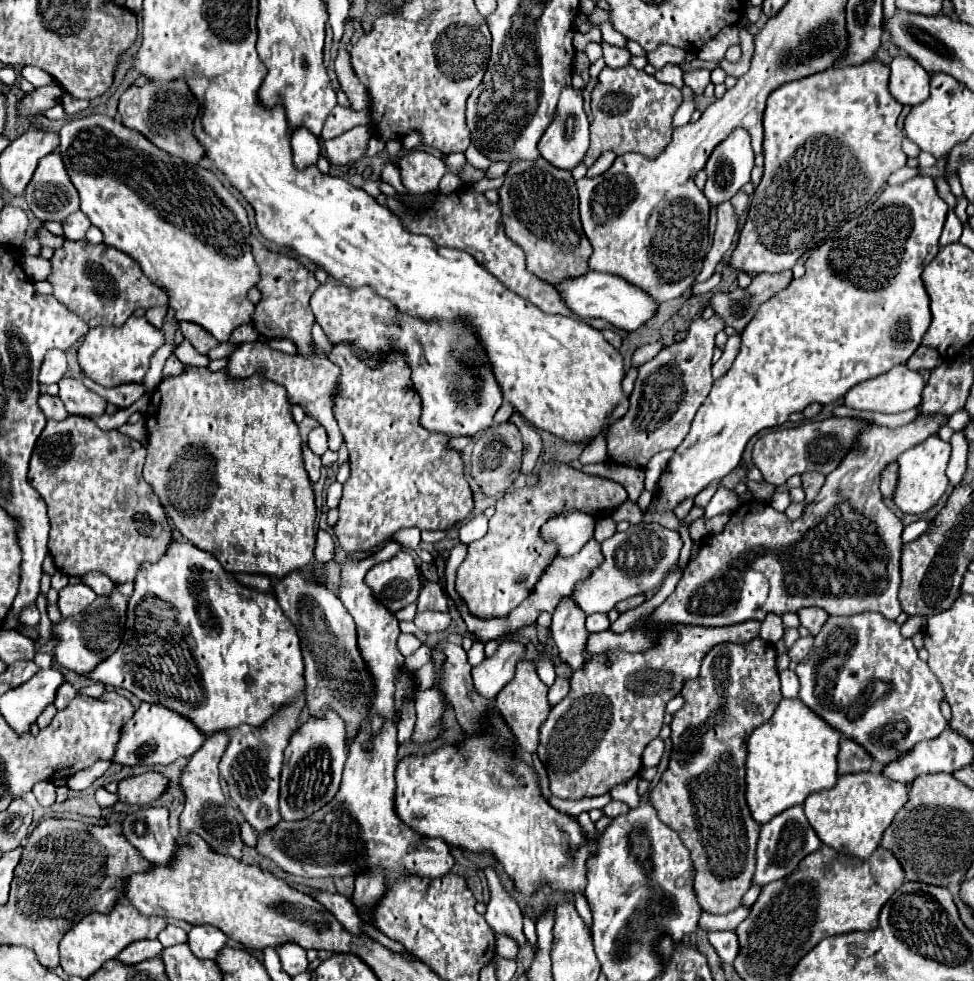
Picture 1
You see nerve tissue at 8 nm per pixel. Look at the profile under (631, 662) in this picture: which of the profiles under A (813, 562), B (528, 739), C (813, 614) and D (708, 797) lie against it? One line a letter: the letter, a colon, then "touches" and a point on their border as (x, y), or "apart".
A: touches (672, 624)
B: touches (538, 730)
C: apart
D: touches (708, 652)

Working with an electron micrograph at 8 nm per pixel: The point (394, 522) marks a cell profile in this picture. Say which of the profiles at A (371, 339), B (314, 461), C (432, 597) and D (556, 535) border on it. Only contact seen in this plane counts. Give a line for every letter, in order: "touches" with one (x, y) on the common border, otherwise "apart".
A: touches (410, 381)
B: apart
C: apart
D: apart

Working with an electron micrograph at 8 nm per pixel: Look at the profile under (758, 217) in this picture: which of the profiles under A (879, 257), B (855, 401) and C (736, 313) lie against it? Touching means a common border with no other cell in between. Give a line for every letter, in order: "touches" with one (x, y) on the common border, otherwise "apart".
A: touches (846, 222)
B: apart
C: touches (771, 273)

